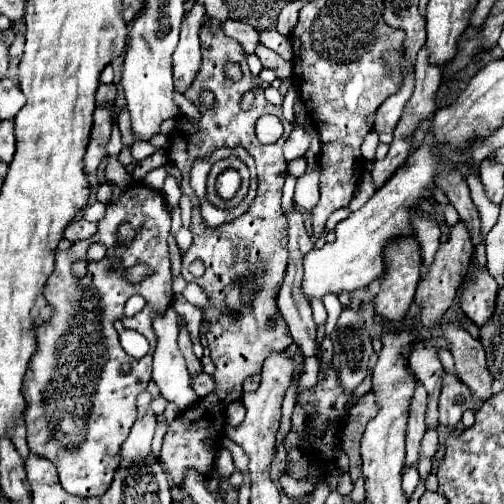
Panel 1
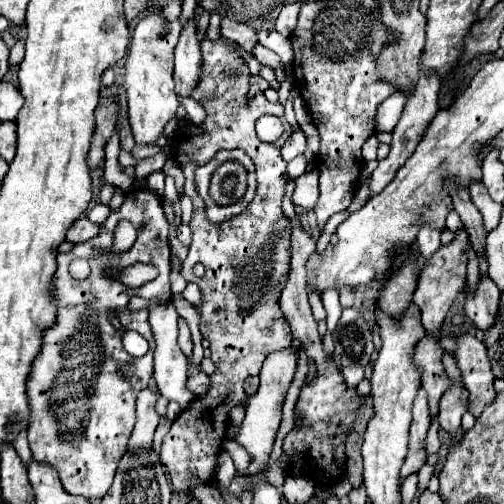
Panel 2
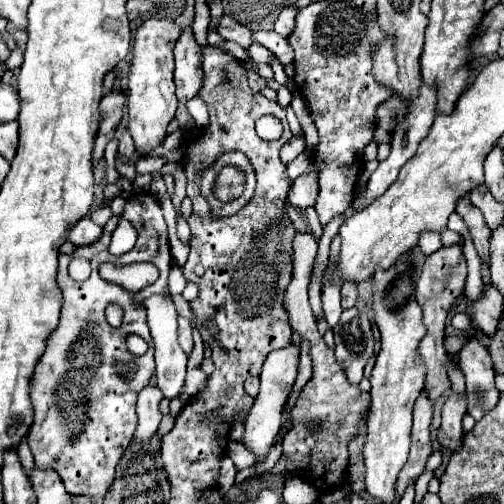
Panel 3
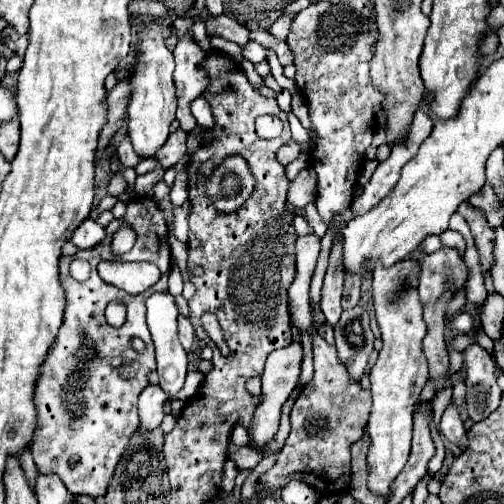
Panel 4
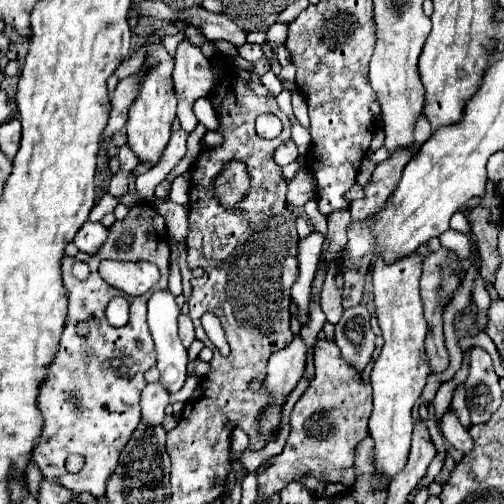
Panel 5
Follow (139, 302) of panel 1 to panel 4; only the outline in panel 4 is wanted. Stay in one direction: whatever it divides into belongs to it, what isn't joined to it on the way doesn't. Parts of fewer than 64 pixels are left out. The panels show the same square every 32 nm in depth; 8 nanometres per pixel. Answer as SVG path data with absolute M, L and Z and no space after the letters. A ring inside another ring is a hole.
M156 292L146 300L148 306L148 328L156 346L156 362L158 362L158 374L160 374L160 386L168 396L174 396L182 386L186 378L186 366L188 366L188 352L184 352L178 330L176 330L176 318L178 308L174 304L174 296L170 292Z

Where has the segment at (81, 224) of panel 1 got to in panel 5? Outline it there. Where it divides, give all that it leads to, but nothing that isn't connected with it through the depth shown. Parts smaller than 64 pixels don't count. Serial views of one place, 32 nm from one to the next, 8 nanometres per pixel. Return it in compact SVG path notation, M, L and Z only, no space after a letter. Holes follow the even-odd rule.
M86 222L86 224L78 230L78 234L76 234L76 238L74 238L74 244L76 244L82 252L86 252L86 254L96 254L96 252L100 250L100 246L104 244L106 238L108 238L106 226L102 226L100 222L98 222L98 224Z

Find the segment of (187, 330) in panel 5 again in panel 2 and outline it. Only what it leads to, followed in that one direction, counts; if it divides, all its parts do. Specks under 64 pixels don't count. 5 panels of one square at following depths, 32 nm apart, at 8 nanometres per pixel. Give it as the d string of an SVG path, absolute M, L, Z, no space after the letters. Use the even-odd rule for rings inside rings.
M184 318L178 320L178 328L180 328L180 336L178 336L178 344L182 348L182 352L190 358L192 356L192 338L190 338L190 328L188 322Z

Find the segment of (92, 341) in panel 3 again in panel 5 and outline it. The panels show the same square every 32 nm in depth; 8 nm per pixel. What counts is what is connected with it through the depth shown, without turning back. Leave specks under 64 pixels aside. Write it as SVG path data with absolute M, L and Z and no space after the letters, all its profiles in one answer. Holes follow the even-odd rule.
M144 202L130 208L128 218L110 228L110 236L98 254L88 256L80 252L74 258L66 256L62 260L64 286L68 288L70 306L58 356L52 362L48 378L38 396L38 408L44 416L44 432L34 452L34 462L42 470L44 478L58 482L72 492L90 492L96 498L106 494L106 480L114 472L120 452L140 422L140 392L146 386L144 372L156 366L156 352L146 324L146 302L156 290L166 288L168 264L170 248L164 218L160 218L160 214L156 214L156 210ZM122 234L132 236L132 246L128 250L118 248ZM106 258L154 262L160 268L160 280L144 296L128 296L122 290L106 284L98 274L98 262ZM74 262L86 262L90 266L90 276L86 280L72 278ZM116 296L124 296L130 302L130 322L124 328L110 326L104 314L108 302ZM80 320L90 326L90 334L86 338L76 334L76 324ZM70 454L82 454L86 458L86 464L78 474L70 474L64 466Z

